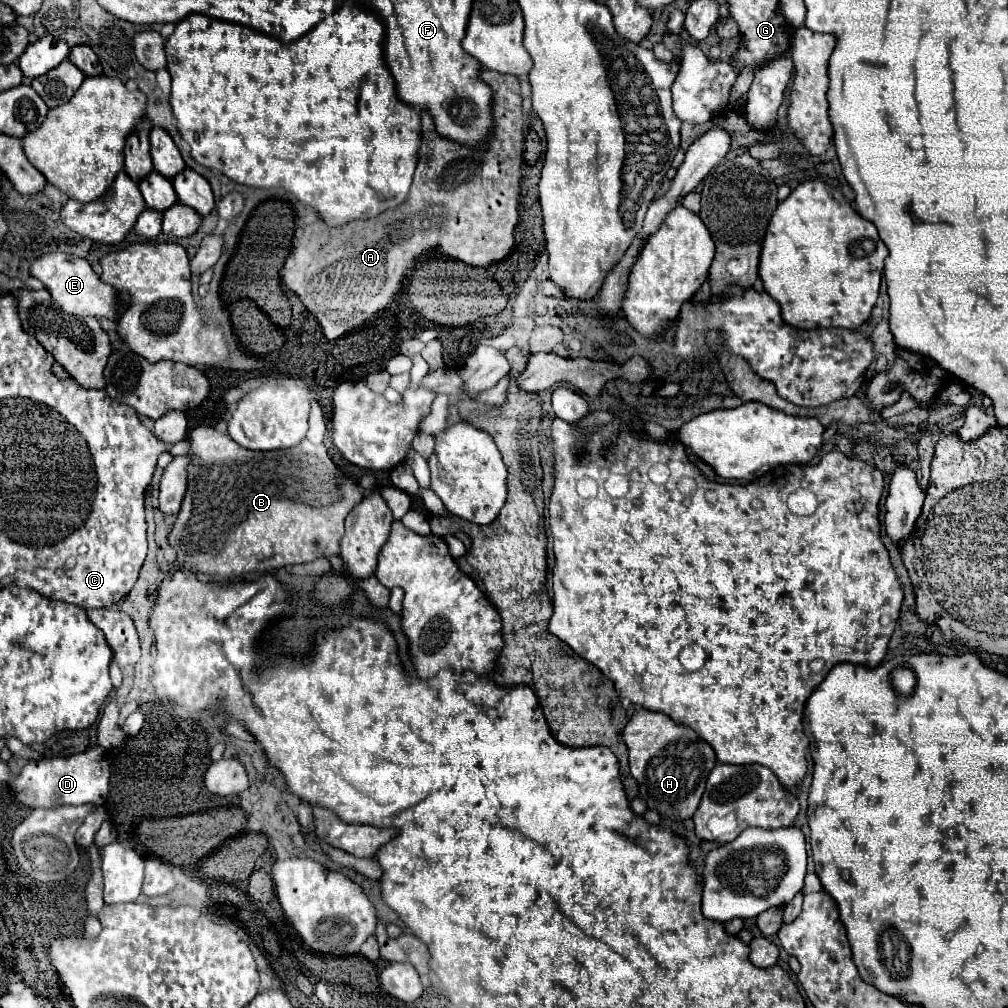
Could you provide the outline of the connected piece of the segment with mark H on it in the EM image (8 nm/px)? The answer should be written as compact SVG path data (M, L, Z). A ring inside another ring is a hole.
M638 709L632 715L632 719L628 721L628 725L624 729L624 741L630 751L630 773L638 781L640 797L646 799L648 809L658 809L662 813L662 817L668 817L674 821L692 817L700 805L708 773L716 765L714 749L700 735L696 735L690 727L672 721L672 717L668 717L664 713L648 711L648 709Z

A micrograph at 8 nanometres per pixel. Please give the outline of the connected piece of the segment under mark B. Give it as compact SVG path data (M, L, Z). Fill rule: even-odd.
M196 427L188 439L192 443L188 491L168 539L172 549L176 549L178 567L206 575L220 573L224 577L240 577L244 573L264 573L288 563L310 563L318 557L340 553L344 519L350 509L362 501L362 493L356 483L332 463L324 445L302 441L294 451L260 453L260 471L254 471L258 469L258 453L240 449L228 435L212 427Z

